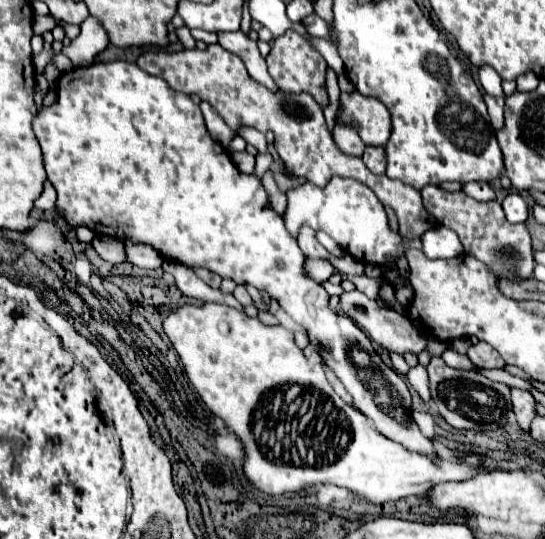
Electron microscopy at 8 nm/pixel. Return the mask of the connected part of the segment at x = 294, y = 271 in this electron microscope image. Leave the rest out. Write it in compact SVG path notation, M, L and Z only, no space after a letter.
M115 60L115 62L103 62L103 64L91 64L91 66L83 66L83 68L73 68L73 70L67 70L61 74L59 78L59 88L57 88L57 100L51 104L51 106L43 106L41 110L37 110L35 118L33 118L33 130L35 130L35 136L43 148L43 156L45 156L45 170L47 170L47 178L49 182L53 184L53 188L57 190L57 202L55 202L55 210L57 214L71 226L71 228L77 228L77 226L85 226L89 230L93 230L95 234L105 234L105 236L111 236L119 242L135 242L135 244L149 244L153 246L165 260L173 260L173 262L179 262L183 266L201 266L201 268L207 268L215 274L219 274L221 278L231 278L235 284L251 284L255 286L257 290L263 290L269 294L269 298L277 300L277 304L299 324L307 330L307 336L309 336L309 342L311 346L321 354L323 358L323 364L327 368L333 370L333 374L339 378L339 382L345 386L345 390L351 394L353 398L353 406L357 410L361 410L367 418L371 418L377 426L377 430L399 442L401 446L405 446L407 450L413 450L413 452L419 452L419 454L427 454L427 456L435 456L433 452L433 446L431 442L421 434L421 430L417 428L417 424L411 420L411 394L407 390L407 384L405 380L393 370L389 368L387 364L383 364L383 360L379 358L379 354L373 350L373 344L371 340L367 338L367 334L349 318L349 316L343 316L343 314L337 314L329 308L329 294L325 292L325 288L315 282L313 278L309 278L309 274L305 272L305 258L303 258L303 252L301 248L297 246L297 240L287 232L285 224L283 224L283 216L277 214L271 206L269 206L269 196L261 184L261 180L257 176L247 176L243 172L239 172L239 168L231 162L231 154L219 144L215 142L207 128L205 128L205 120L203 120L203 114L201 114L201 108L197 104L191 102L191 98L187 94L181 94L181 92L171 92L171 88L167 88L167 84L157 78L157 76L151 76L147 72L143 72L137 64L129 64L129 62L121 62L121 60Z

